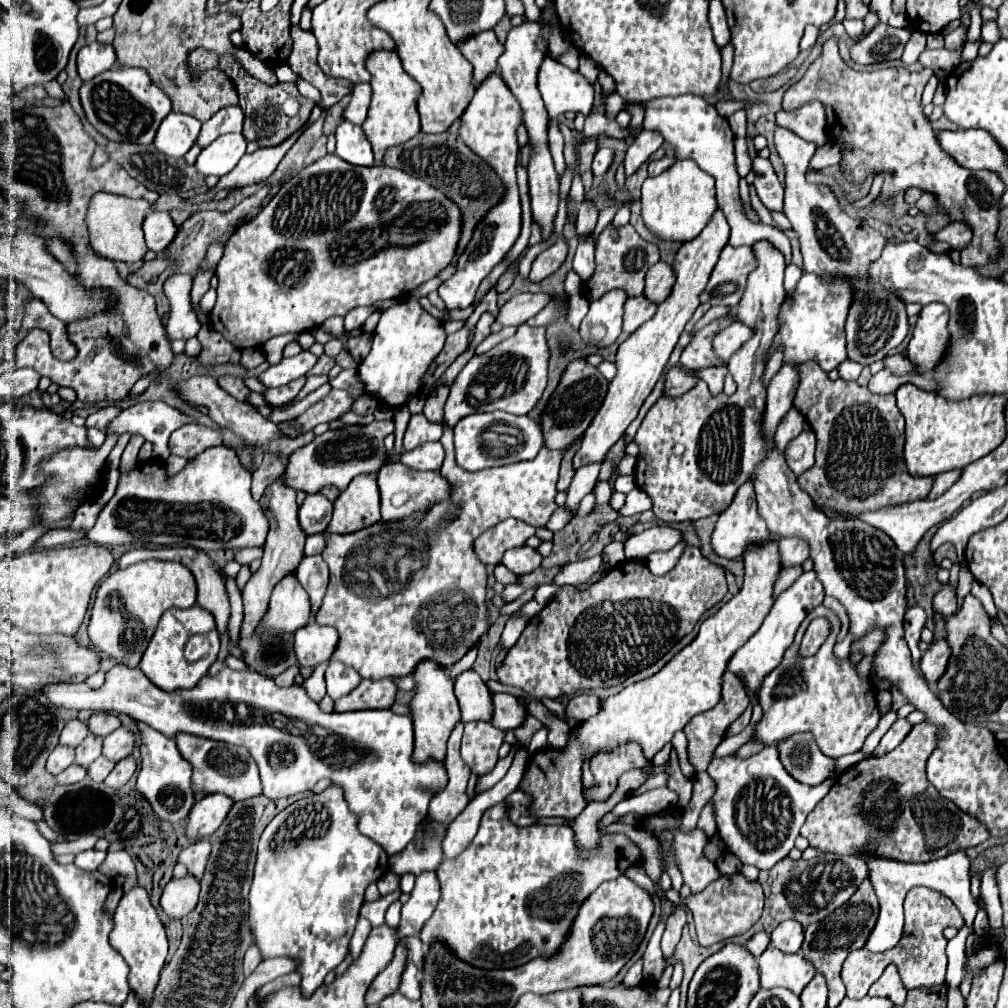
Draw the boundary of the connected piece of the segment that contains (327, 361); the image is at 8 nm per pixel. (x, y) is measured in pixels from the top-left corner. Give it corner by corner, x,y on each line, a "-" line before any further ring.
322,355
322,357
318,359
318,363
312,367
310,375
326,375
332,367
334,367
334,359
328,357
328,355

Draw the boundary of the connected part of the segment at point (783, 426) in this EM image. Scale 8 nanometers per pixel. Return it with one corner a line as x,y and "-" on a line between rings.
792,407
792,409
784,415
784,419
780,421
780,425
778,425
778,429
776,429
776,435
774,435
776,447
778,447
780,451
784,451
786,445
788,445
788,441
790,441
792,437
800,435
802,429
804,429
804,417
800,415
798,409

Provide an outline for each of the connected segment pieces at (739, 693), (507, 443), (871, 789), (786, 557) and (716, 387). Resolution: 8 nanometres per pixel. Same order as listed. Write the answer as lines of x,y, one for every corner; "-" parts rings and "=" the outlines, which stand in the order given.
730,671
724,673
724,687
722,687
722,701
720,701
720,705
712,707
708,713
692,717
683,729
688,740
687,753
690,756
690,763
696,769
696,773
706,771
706,767
712,761
714,751
720,745
726,729
730,727
732,721
736,721
744,713
744,709
748,707
748,703
750,703
750,699
748,699
744,687
740,685
740,679
734,673
730,673
=
506,411
478,413
464,417
454,427
456,463
466,471
480,471
486,467
500,467
518,461
530,461
544,445
542,427
530,417
516,417
=
918,723
906,735
906,739
884,757
868,757
858,765
846,769
830,793
814,807
802,825
802,837
810,841
812,847
818,847
826,853
838,855
856,855
860,849
868,849
868,845
876,845
876,851
882,857
892,857
904,863
926,863
940,857
946,857
954,851
976,847
978,843
990,837
990,831
972,815
960,811
952,801
946,801
940,793
936,793
934,785
926,779
926,761
936,749
940,739
940,729
934,723
=
800,537
780,539
778,547
780,547
780,557
782,557
782,565
784,567
800,565
810,557
810,545
=
718,367
718,369
703,369
699,372
699,377
701,380
708,383
710,387
710,393
712,395
718,395
724,387
724,373
726,373
726,367

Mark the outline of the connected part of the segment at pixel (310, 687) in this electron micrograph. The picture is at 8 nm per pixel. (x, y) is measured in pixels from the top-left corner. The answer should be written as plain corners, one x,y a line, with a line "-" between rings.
324,663
324,665
318,665
318,667
314,669
314,673
312,673
312,677
304,683
308,695
310,695
316,703
320,703
322,697
324,697
324,669
326,669
326,663

